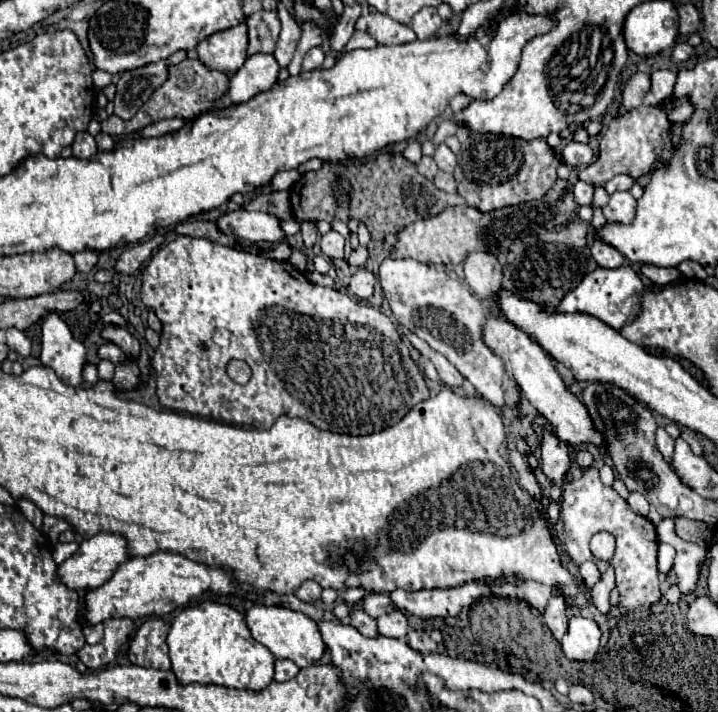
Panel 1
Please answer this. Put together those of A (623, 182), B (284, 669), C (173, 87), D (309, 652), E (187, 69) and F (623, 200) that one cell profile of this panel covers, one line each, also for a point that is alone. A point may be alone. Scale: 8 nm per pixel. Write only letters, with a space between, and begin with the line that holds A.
A
B
C E
D
F

